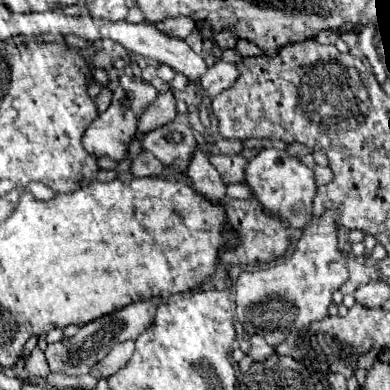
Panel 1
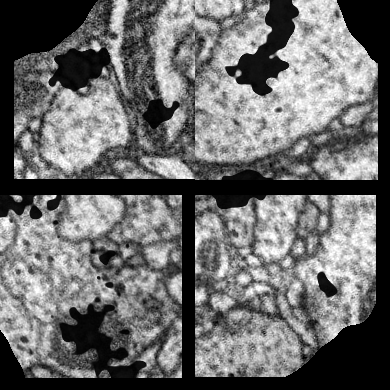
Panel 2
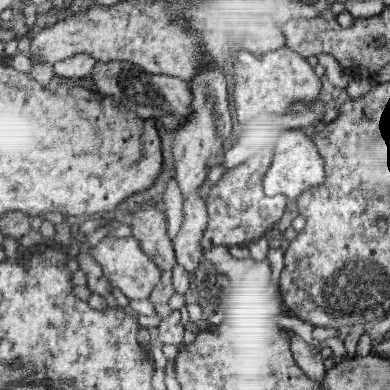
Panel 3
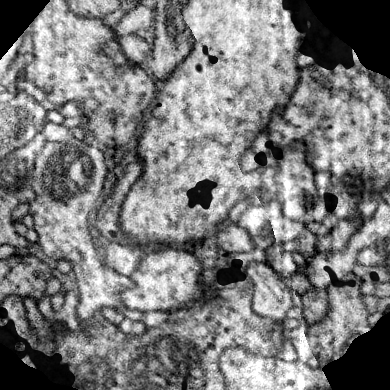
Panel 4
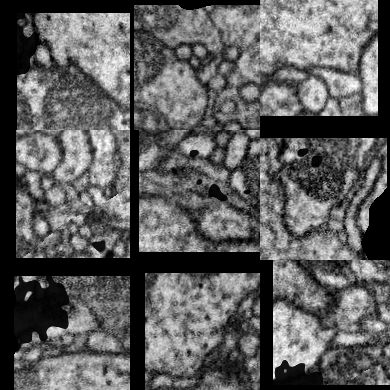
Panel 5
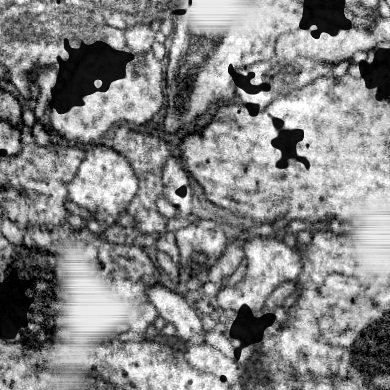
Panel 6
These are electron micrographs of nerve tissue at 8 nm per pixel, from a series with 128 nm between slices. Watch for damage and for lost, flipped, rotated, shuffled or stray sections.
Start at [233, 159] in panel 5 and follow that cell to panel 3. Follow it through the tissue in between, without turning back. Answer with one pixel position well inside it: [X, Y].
[261, 37]

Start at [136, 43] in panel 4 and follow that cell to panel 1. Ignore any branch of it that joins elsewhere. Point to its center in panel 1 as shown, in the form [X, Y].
[118, 355]

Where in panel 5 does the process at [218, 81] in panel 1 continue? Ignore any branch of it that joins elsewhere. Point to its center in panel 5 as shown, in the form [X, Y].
[104, 162]

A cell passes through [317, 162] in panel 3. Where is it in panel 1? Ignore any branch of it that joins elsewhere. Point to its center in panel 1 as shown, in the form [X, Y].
[279, 181]

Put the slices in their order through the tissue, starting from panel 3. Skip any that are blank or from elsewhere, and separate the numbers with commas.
3, 2, 6, 1, 4, 5

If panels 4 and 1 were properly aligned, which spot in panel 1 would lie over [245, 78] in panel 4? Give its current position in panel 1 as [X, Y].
[85, 229]

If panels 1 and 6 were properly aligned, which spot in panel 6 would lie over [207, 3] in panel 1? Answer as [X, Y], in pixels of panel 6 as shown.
[160, 384]

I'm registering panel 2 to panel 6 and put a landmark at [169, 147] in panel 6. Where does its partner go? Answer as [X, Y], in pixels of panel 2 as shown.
[162, 150]

